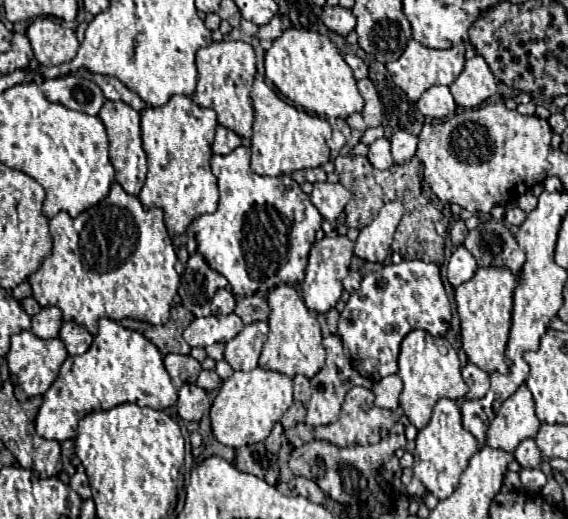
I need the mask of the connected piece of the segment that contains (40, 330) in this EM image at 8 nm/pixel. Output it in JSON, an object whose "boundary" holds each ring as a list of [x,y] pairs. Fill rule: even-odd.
{"boundary":[[[56,306],[42,308],[36,316],[32,316],[32,332],[38,338],[56,338],[62,328],[62,310]]]}

